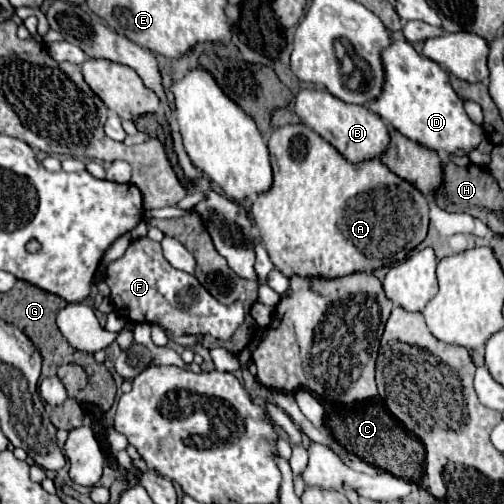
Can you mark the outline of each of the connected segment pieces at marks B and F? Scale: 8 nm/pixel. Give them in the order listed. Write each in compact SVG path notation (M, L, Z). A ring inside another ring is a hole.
M304 89L296 95L296 113L304 125L314 129L322 139L326 139L346 161L362 163L368 159L382 157L386 143L390 143L388 125L370 109L362 105L350 105L332 97L324 89Z
M148 237L130 243L124 257L108 265L104 281L112 291L110 297L118 315L134 323L158 323L176 337L190 333L210 333L220 341L228 341L244 323L244 309L240 301L228 307L218 303L194 275L174 269L164 259L160 243Z

